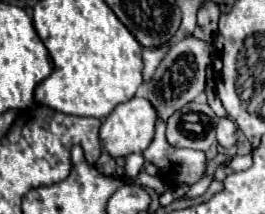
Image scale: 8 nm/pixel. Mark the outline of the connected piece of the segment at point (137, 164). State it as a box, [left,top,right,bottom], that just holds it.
[126,155,144,175]

